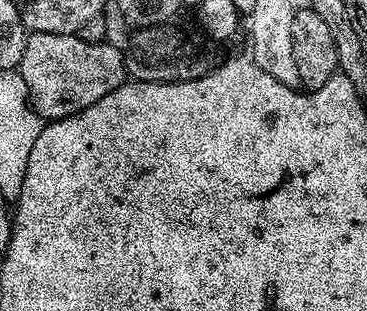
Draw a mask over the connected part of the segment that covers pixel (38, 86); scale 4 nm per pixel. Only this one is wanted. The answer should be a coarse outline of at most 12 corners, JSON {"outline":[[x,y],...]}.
{"outline":[[32,32],[31,107],[74,116],[126,81],[122,49]]}

